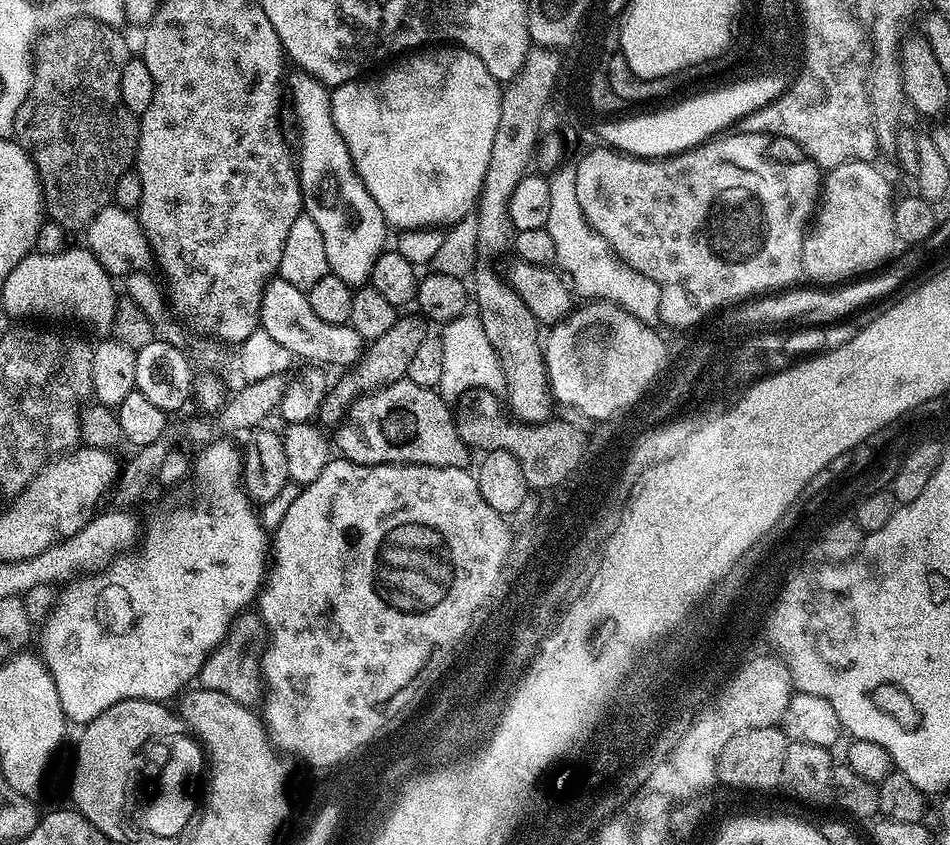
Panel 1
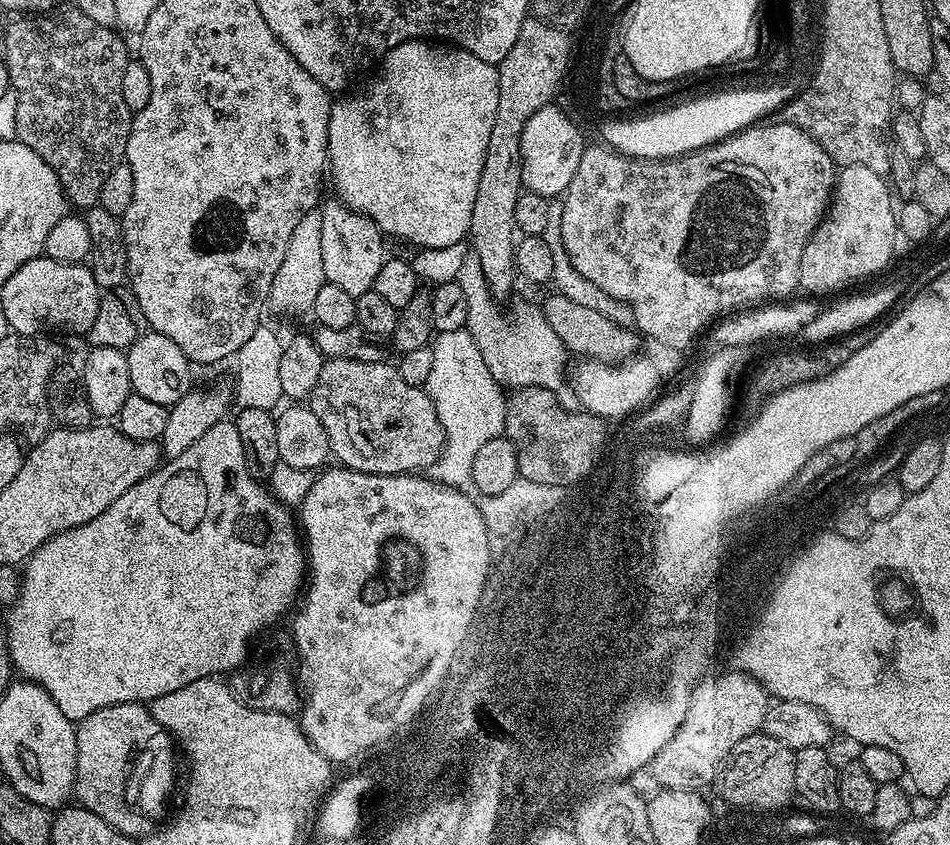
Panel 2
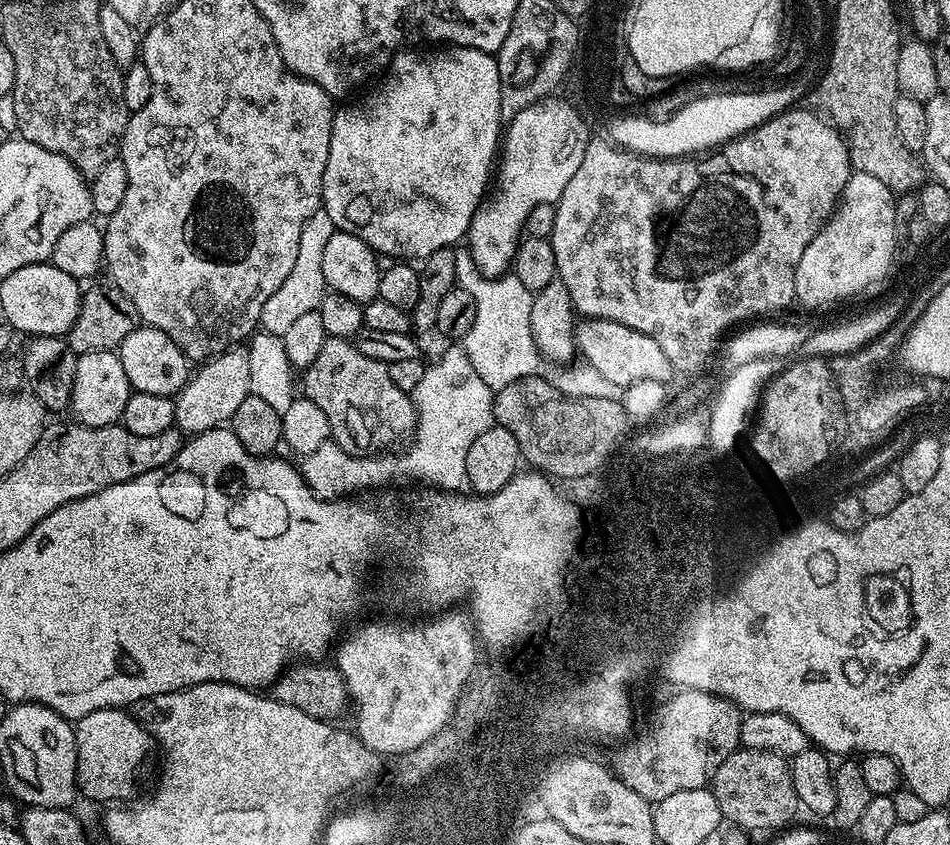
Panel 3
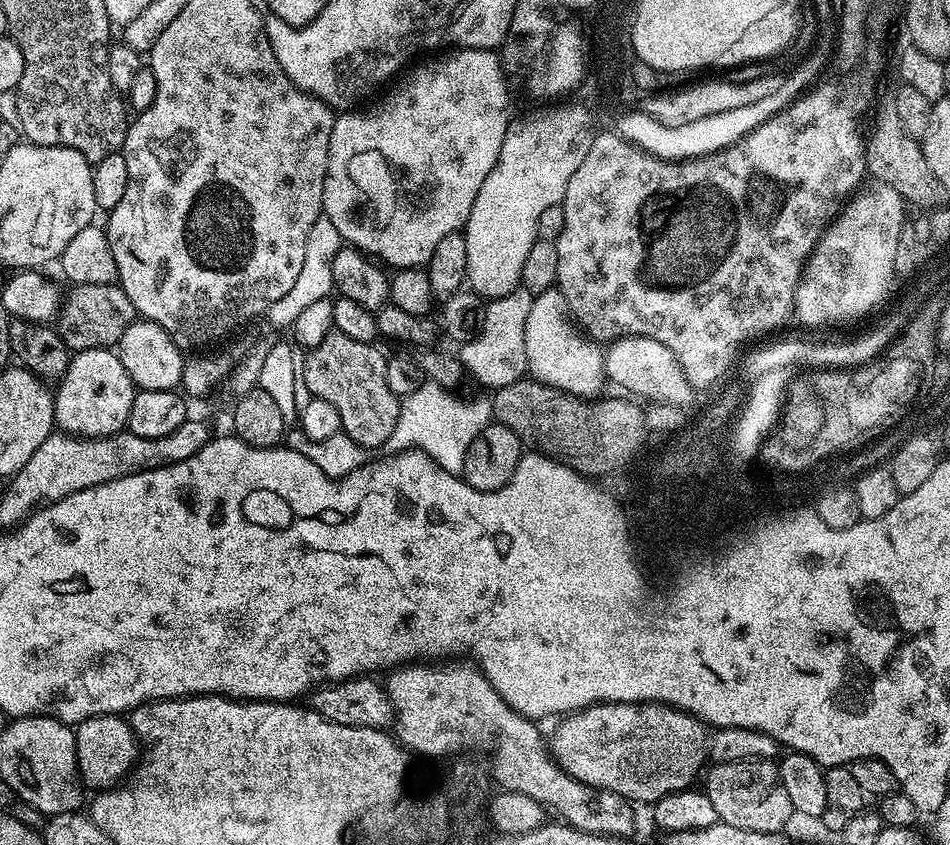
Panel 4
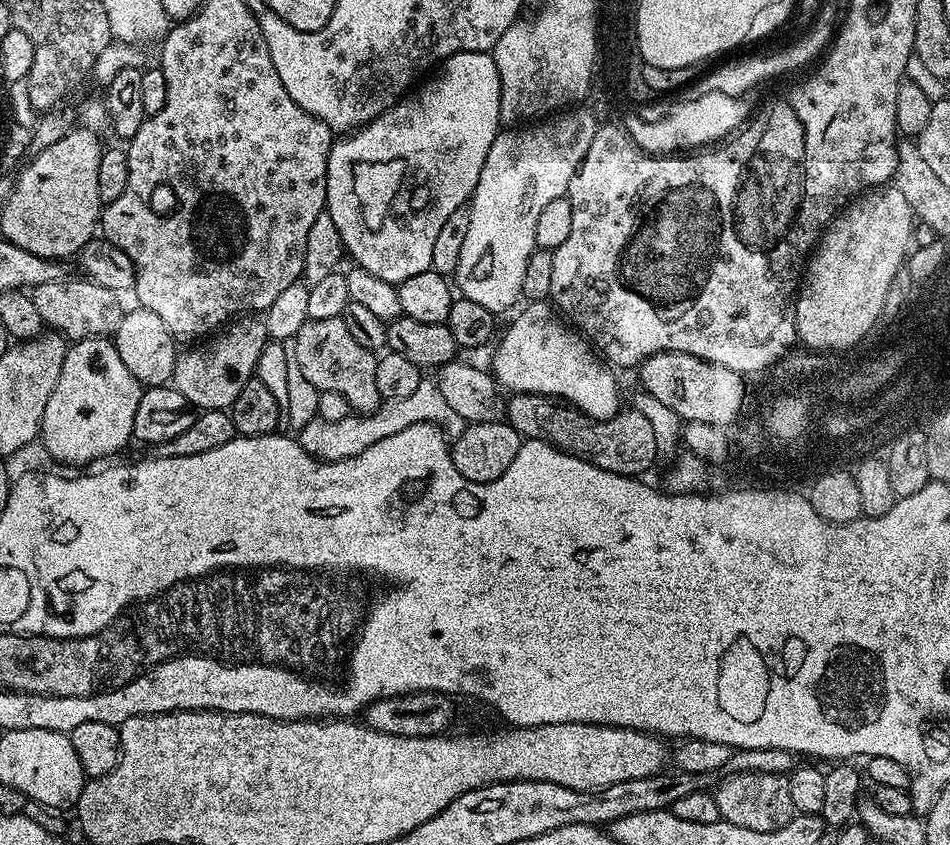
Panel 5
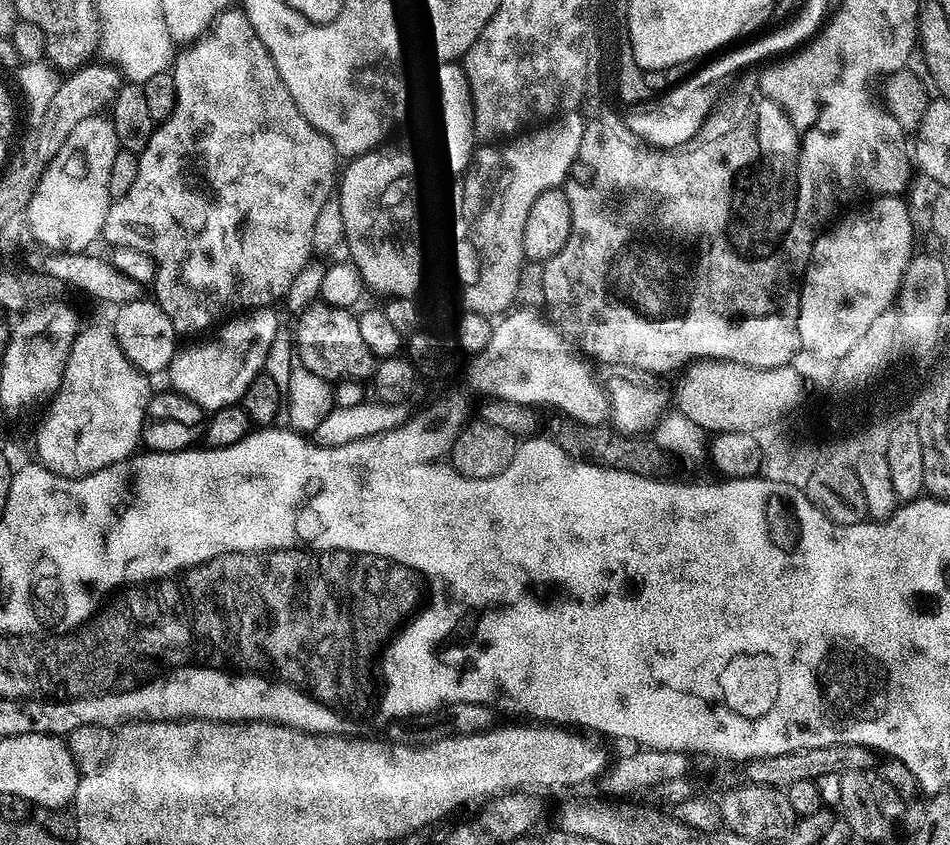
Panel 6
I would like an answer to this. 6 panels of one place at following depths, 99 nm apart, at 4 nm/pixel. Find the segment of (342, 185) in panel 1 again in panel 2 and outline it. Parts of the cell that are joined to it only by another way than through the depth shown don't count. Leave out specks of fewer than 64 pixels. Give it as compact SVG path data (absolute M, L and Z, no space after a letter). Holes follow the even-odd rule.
M339 202L325 203L319 209L322 218L322 270L327 283L346 290L351 296L361 296L372 291L374 278L378 278L380 265L380 227L370 218L345 208Z

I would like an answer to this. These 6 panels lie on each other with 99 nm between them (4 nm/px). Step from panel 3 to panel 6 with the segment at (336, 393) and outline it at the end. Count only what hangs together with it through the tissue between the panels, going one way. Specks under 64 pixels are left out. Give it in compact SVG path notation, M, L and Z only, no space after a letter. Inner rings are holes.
M315 300L305 305L297 318L292 333L294 354L299 365L329 382L345 379L364 380L371 377L376 358L364 346L356 316L349 309Z

